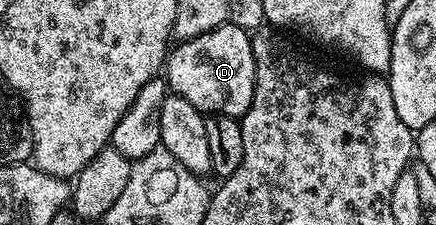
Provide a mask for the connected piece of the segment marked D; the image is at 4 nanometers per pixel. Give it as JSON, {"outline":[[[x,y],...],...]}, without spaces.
{"outline":[[[221,24],[219,28],[197,36],[194,40],[179,43],[179,48],[175,47],[169,53],[164,65],[164,79],[169,91],[175,96],[188,98],[188,102],[192,102],[192,106],[196,106],[203,114],[242,117],[250,109],[254,97],[254,55],[251,39],[251,33],[247,29],[238,28],[234,24]]]}

